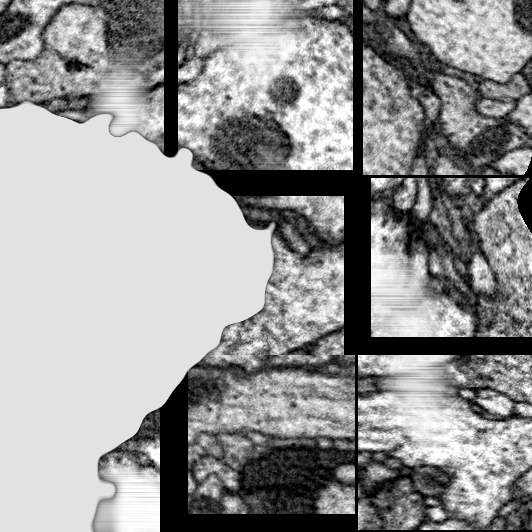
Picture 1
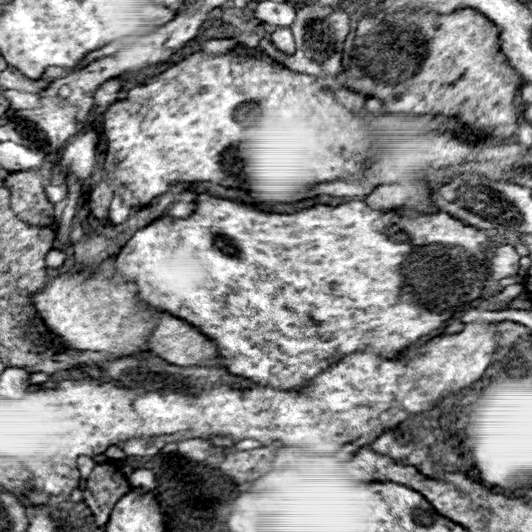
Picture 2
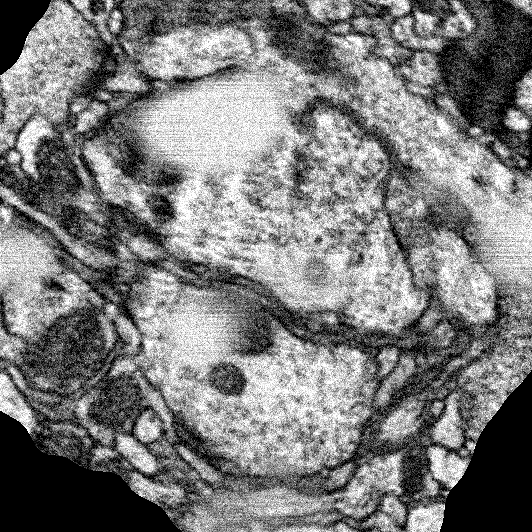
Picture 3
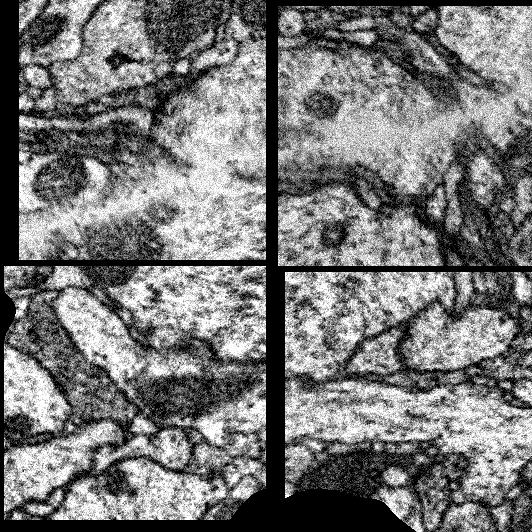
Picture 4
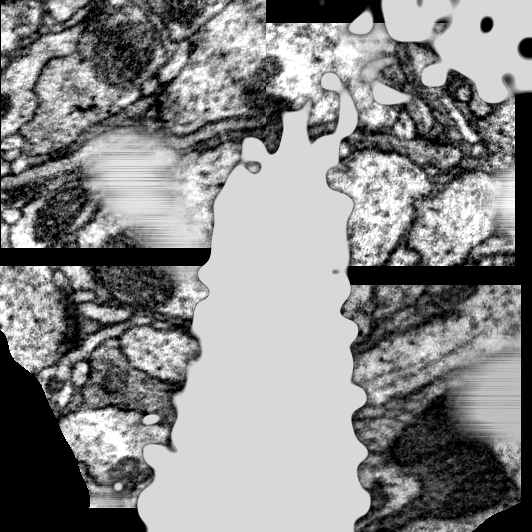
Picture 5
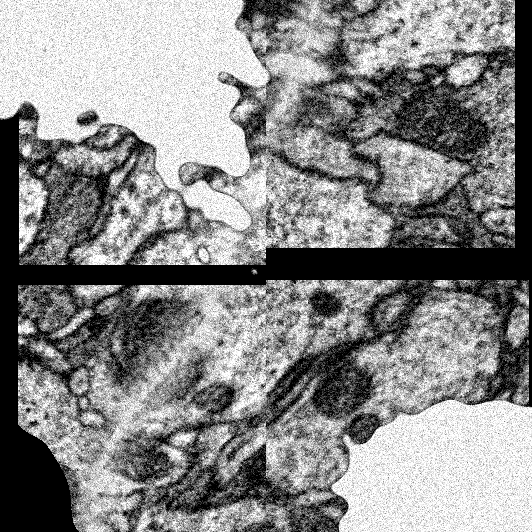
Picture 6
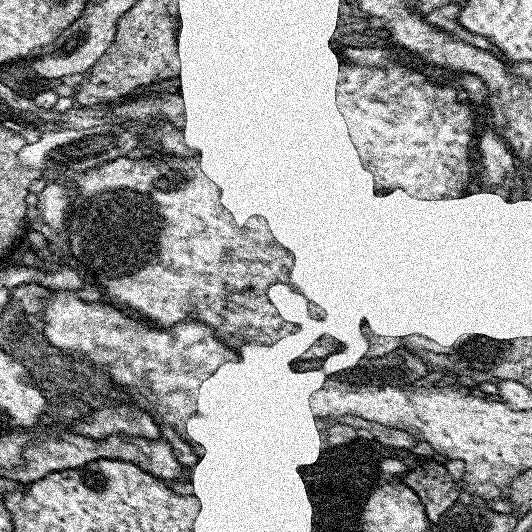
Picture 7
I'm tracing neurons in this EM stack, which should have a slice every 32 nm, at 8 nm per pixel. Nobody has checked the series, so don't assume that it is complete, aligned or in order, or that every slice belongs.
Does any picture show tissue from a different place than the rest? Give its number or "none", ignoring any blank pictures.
none

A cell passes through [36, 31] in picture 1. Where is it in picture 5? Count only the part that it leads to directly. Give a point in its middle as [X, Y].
[10, 107]

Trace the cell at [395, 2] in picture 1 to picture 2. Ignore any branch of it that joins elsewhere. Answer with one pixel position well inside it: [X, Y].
[155, 16]

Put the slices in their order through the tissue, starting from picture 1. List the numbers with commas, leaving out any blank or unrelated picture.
1, 4, 3, 5, 2, 7, 6

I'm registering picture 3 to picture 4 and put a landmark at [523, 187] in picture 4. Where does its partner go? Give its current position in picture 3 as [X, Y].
[437, 430]

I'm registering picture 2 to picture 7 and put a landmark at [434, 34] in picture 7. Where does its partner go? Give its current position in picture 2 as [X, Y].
[163, 33]

